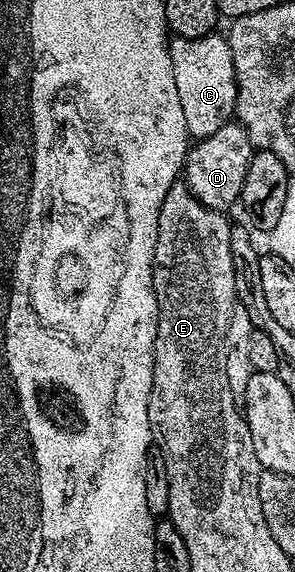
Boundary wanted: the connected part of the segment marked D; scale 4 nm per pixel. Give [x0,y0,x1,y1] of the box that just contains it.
[184,122,256,213]

